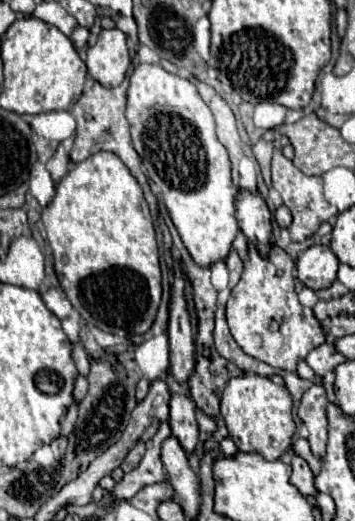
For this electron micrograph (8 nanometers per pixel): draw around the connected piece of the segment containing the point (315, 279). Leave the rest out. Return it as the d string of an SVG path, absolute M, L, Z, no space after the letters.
M309 246L299 254L297 278L311 290L329 288L337 276L339 260L329 246Z

